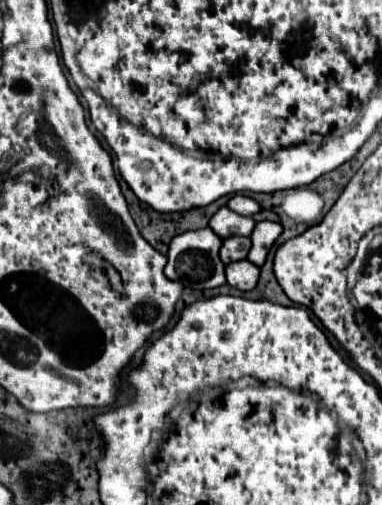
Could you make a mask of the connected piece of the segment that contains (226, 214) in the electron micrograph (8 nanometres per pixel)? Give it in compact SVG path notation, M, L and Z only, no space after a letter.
M223 206L213 214L209 226L221 238L227 238L227 236L251 236L255 220L249 218L249 216L241 216L237 212L229 210L227 206Z

